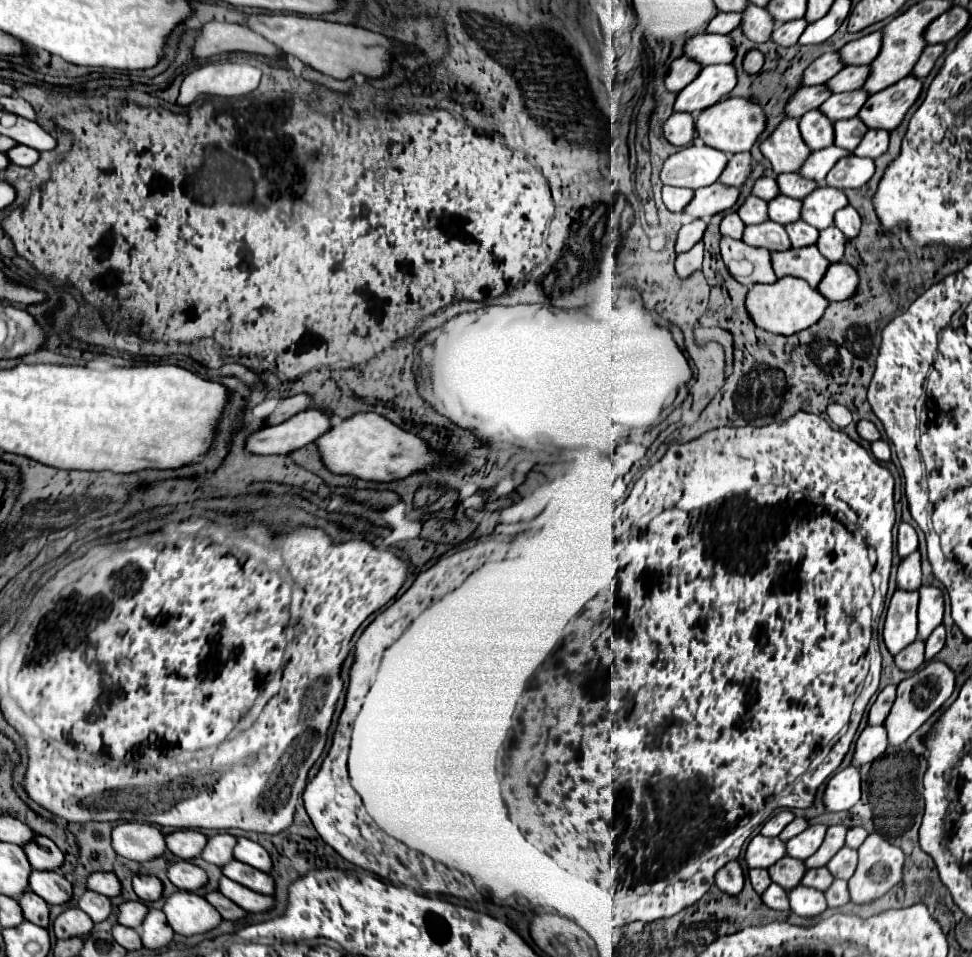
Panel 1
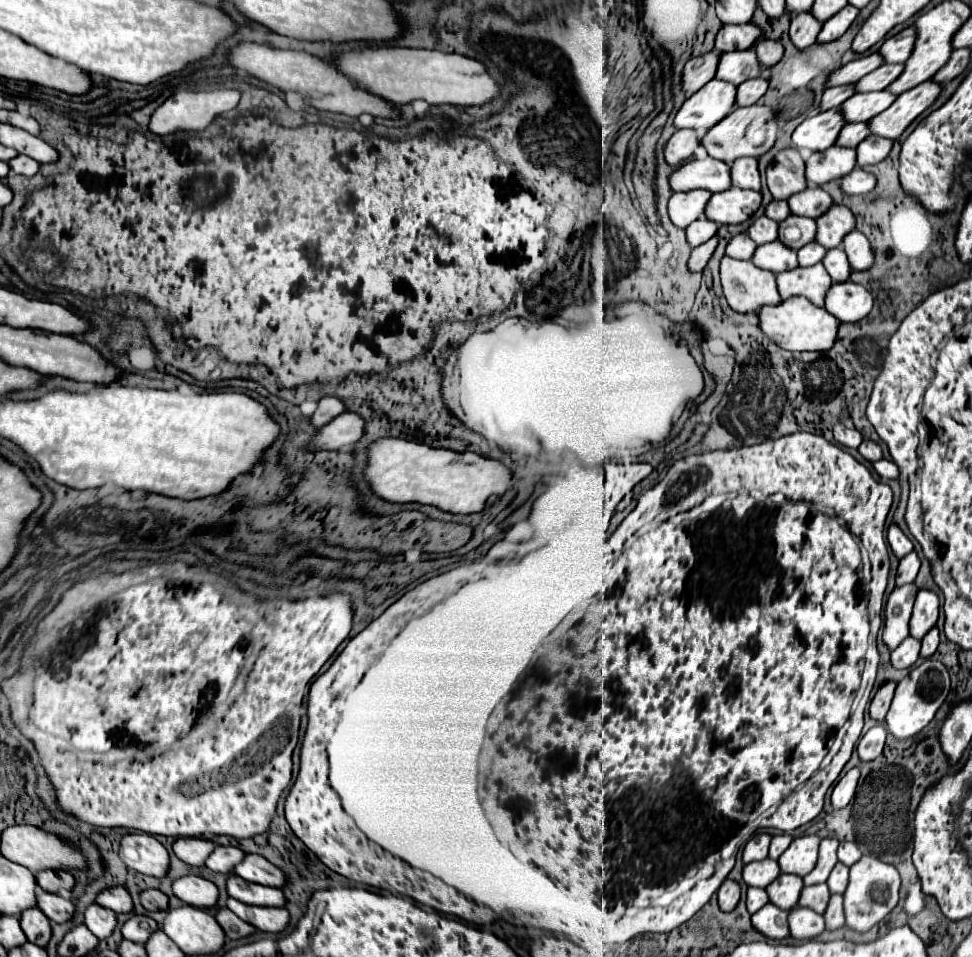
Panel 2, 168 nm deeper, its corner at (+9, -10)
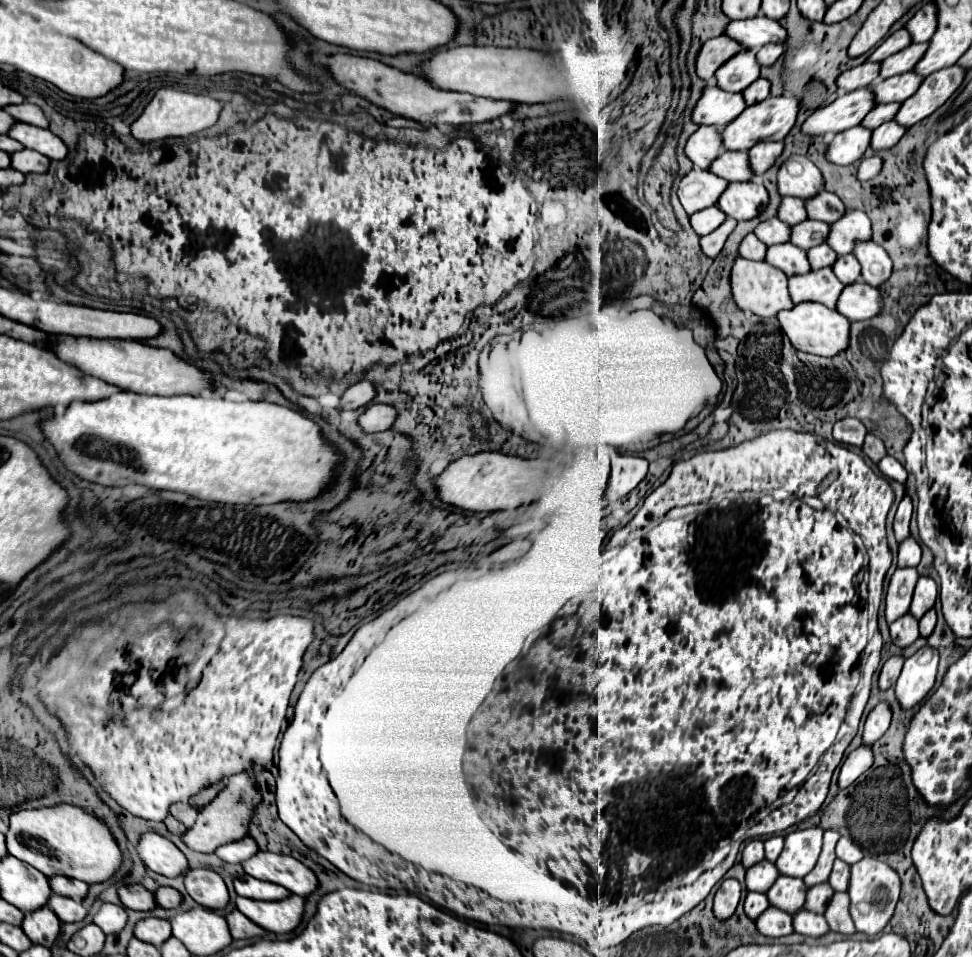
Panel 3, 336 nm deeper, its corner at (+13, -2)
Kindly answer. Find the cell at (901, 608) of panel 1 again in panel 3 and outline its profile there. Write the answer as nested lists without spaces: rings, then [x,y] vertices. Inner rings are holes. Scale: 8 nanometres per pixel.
[[[898,568],[892,574],[888,592],[886,592],[886,622],[888,624],[908,614],[916,580],[918,580],[916,568]]]

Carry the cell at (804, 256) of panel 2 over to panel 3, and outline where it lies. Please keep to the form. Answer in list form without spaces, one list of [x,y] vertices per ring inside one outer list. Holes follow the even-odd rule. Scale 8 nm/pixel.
[[[826,242],[810,248],[806,254],[808,254],[810,266],[812,266],[814,270],[816,270],[816,268],[824,268],[824,266],[832,266],[832,262],[836,262],[836,256],[838,256]]]

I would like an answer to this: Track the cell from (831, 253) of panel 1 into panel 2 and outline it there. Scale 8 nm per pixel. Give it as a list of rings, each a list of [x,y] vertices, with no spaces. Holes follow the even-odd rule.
[[[842,248],[828,250],[826,258],[822,260],[822,264],[828,270],[828,274],[834,278],[834,282],[846,282],[846,280],[850,280],[852,268],[850,268],[846,252]]]

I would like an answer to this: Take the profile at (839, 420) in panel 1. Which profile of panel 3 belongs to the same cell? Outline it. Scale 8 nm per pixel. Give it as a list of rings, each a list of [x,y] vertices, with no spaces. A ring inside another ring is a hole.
[[[844,418],[834,424],[834,440],[840,444],[862,446],[866,436],[866,428],[858,418]]]

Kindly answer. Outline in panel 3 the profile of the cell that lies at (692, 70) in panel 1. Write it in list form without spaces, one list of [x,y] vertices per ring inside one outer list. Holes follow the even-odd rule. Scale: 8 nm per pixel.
[[[718,36],[702,44],[698,56],[696,56],[696,74],[698,78],[710,82],[714,78],[714,72],[720,64],[724,64],[728,58],[744,50],[744,46],[732,42],[728,36]]]

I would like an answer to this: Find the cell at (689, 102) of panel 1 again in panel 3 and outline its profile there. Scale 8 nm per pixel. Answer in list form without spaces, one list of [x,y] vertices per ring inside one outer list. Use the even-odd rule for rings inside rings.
[[[706,84],[702,90],[702,96],[698,98],[694,110],[692,110],[692,122],[694,124],[708,124],[708,126],[726,126],[740,110],[744,110],[746,102],[742,94],[726,92],[718,88],[716,84]]]

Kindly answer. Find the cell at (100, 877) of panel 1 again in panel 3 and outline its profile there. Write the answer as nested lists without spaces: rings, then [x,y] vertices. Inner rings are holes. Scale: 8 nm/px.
[[[140,884],[118,886],[118,898],[120,898],[122,906],[130,908],[130,910],[152,910],[156,906],[154,894],[148,892],[146,888],[142,888]]]

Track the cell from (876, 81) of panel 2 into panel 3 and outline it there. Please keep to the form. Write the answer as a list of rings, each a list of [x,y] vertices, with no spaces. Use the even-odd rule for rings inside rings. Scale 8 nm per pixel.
[[[908,46],[892,56],[888,56],[882,64],[880,64],[880,76],[882,78],[888,78],[888,76],[896,76],[896,74],[904,74],[904,72],[910,72],[916,62],[922,58],[926,46]]]

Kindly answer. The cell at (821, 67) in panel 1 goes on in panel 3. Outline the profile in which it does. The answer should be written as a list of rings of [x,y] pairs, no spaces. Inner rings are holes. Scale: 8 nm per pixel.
[[[902,28],[902,30],[894,32],[892,36],[888,36],[888,38],[886,38],[886,40],[884,40],[884,42],[870,54],[868,60],[872,60],[872,62],[882,62],[884,58],[892,56],[894,52],[906,48],[908,44],[910,44],[910,36],[908,36],[908,32]]]

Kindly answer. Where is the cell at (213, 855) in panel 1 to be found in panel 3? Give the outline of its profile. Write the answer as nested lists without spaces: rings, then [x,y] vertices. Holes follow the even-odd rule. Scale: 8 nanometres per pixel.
[[[242,838],[242,840],[236,840],[236,842],[230,842],[230,844],[224,844],[220,848],[214,850],[214,854],[228,862],[228,864],[238,864],[238,862],[244,862],[248,860],[250,856],[254,856],[258,852],[258,846],[256,842],[252,842],[252,838]]]

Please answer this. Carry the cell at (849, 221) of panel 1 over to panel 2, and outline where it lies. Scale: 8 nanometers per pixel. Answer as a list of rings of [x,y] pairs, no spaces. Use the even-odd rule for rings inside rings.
[[[854,230],[848,236],[844,236],[842,248],[848,254],[852,270],[862,272],[862,270],[872,268],[872,264],[874,264],[874,250],[872,250],[868,238],[862,232]]]

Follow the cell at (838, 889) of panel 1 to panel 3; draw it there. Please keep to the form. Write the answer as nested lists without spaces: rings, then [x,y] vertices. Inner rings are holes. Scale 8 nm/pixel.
[[[834,892],[830,904],[824,912],[824,918],[826,918],[830,930],[842,932],[842,934],[854,934],[854,922],[850,918],[848,904],[850,904],[850,898],[846,892]]]

